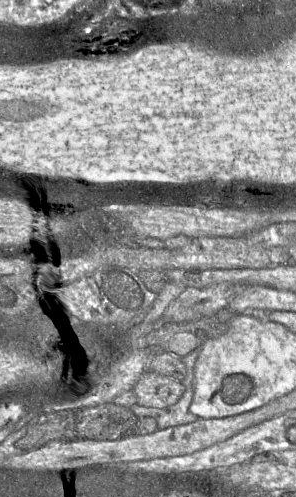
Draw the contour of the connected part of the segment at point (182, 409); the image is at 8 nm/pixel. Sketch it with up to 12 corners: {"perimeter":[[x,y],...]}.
{"perimeter":[[201,346],[182,357],[185,390],[175,404],[158,408],[136,402],[138,417],[153,417],[160,429],[199,419],[191,412],[195,363]]}

